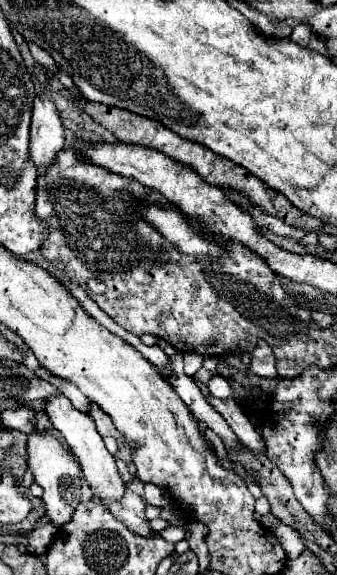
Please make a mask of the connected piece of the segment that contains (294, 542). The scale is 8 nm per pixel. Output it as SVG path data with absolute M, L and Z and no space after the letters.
M278 522L270 526L269 529L282 543L288 559L295 559L297 554L304 551L305 546L300 535L292 527Z

